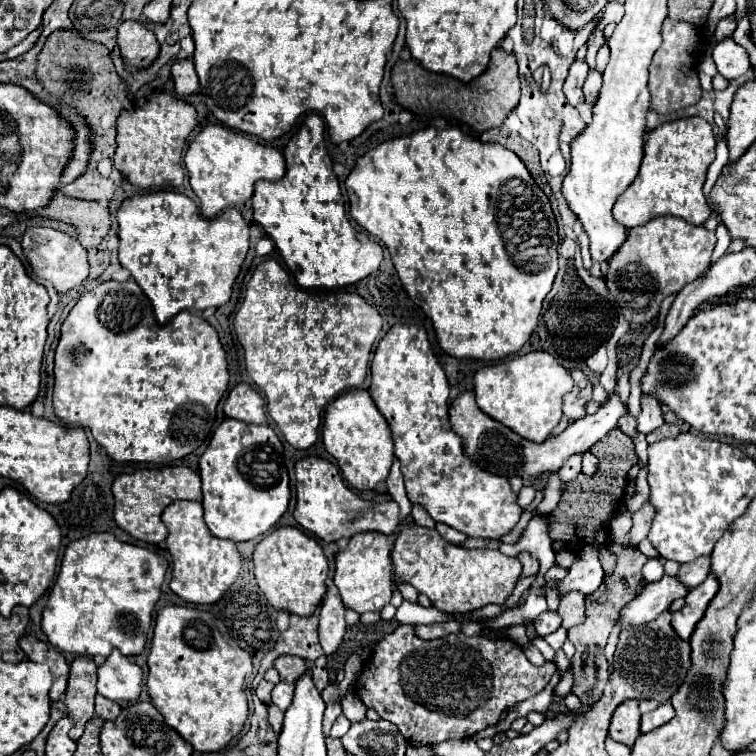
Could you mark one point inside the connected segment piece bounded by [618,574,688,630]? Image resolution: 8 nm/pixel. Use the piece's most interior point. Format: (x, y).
(657, 597)

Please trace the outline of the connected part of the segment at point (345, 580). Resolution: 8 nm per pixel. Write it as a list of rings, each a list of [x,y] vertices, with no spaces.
[[[366,532],[356,534],[350,538],[348,546],[336,554],[336,570],[334,570],[334,584],[340,592],[340,598],[346,608],[362,614],[366,610],[380,612],[392,596],[394,584],[394,566],[390,560],[392,544],[386,534],[380,532]]]

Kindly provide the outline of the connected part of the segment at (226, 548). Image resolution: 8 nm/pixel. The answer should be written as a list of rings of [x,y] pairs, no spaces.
[[[190,500],[172,502],[162,512],[162,522],[168,528],[166,546],[172,556],[172,582],[170,588],[184,602],[214,604],[236,582],[242,562],[232,540],[220,540],[210,534],[202,518],[202,504]]]

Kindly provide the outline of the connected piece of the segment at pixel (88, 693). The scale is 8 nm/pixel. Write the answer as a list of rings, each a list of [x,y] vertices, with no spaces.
[[[78,656],[70,666],[70,680],[68,690],[64,694],[64,704],[68,708],[70,718],[74,720],[74,728],[70,730],[70,738],[78,740],[84,732],[84,724],[94,716],[94,696],[96,696],[96,664],[90,656]]]

